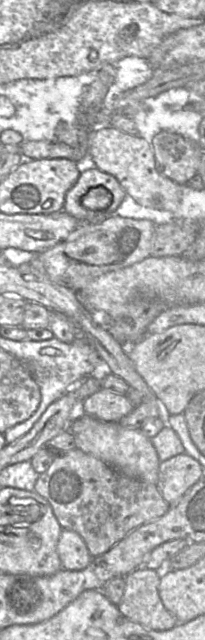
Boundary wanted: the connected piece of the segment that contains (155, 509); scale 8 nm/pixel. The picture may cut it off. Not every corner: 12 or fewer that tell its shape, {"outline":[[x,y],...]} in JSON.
{"outline":[[77,448],[34,491],[93,558],[171,506]]}

